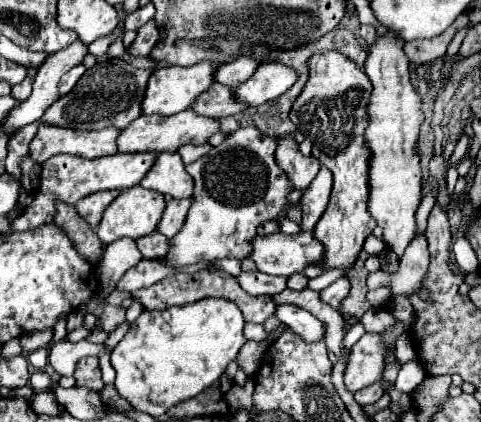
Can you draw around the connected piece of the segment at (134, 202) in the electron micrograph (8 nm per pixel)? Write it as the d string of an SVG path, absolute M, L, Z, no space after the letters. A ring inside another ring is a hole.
M132 186L128 190L122 190L112 202L110 206L104 210L102 220L98 224L98 238L102 240L102 244L110 244L112 240L118 240L122 236L128 236L132 240L138 240L142 236L148 236L156 230L156 224L160 222L160 216L164 212L164 196L160 192L154 190L146 190L142 186ZM114 236L114 238L108 238Z

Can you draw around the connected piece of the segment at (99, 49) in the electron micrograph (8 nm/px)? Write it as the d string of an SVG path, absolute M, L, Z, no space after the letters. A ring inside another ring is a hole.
M119 21L118 26L115 28L115 30L114 30L114 32L112 32L112 34L110 34L104 38L99 38L98 40L89 44L88 53L93 54L96 57L106 55L110 44L120 35L119 26L121 26L121 25L122 25L122 22Z

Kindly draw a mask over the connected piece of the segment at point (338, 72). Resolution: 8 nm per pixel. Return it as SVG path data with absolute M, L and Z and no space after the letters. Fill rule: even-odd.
M340 52L314 54L308 60L308 70L310 70L308 82L304 84L302 92L298 94L298 98L292 104L290 120L312 142L312 156L316 160L320 160L334 174L334 188L332 188L332 194L330 194L328 208L314 228L314 238L324 246L324 254L322 254L324 258L320 260L320 264L316 262L314 266L322 266L326 270L332 270L332 268L350 270L354 266L358 254L362 252L364 240L376 228L376 222L372 222L372 218L368 216L368 208L366 208L366 204L368 204L368 156L370 156L370 152L368 152L364 138L362 138L364 128L368 126L366 100L372 92L372 86L370 86L368 76L364 74L364 70L358 68L352 60L348 60Z

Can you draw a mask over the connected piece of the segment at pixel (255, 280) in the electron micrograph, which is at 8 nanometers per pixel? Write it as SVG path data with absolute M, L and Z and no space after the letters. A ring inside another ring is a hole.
M242 272L236 280L252 296L260 296L260 294L274 296L286 288L284 276L270 276L262 272Z

